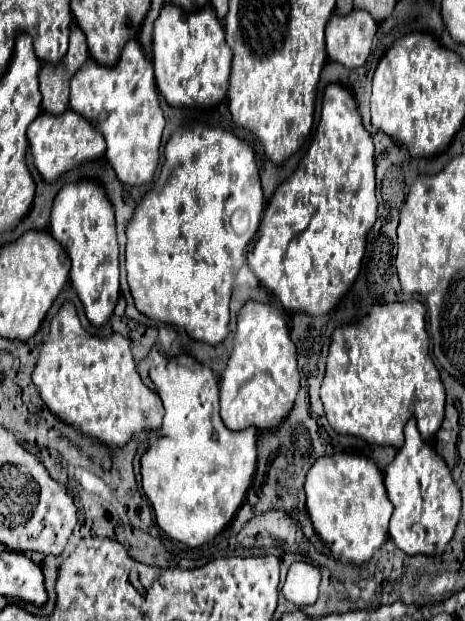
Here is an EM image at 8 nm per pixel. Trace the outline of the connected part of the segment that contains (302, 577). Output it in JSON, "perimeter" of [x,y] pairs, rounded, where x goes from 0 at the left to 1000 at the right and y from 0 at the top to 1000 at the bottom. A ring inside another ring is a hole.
{"perimeter":[[[632,905],[619,918],[606,957],[632,973],[675,973],[684,963],[688,918],[658,905]]]}

